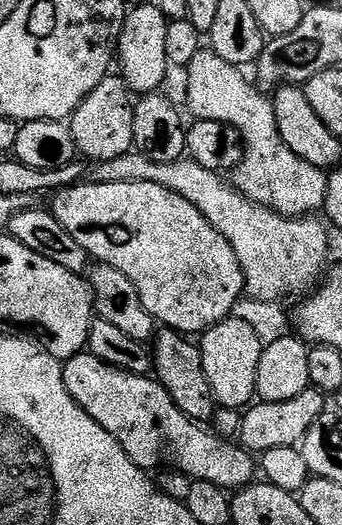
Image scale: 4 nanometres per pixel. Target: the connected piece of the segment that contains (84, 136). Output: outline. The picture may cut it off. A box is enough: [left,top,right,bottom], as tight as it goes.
[68,76,135,163]

